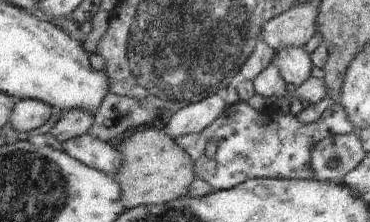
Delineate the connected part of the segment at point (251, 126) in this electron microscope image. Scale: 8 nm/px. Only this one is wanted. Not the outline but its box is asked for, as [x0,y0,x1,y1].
[175,102,354,190]

